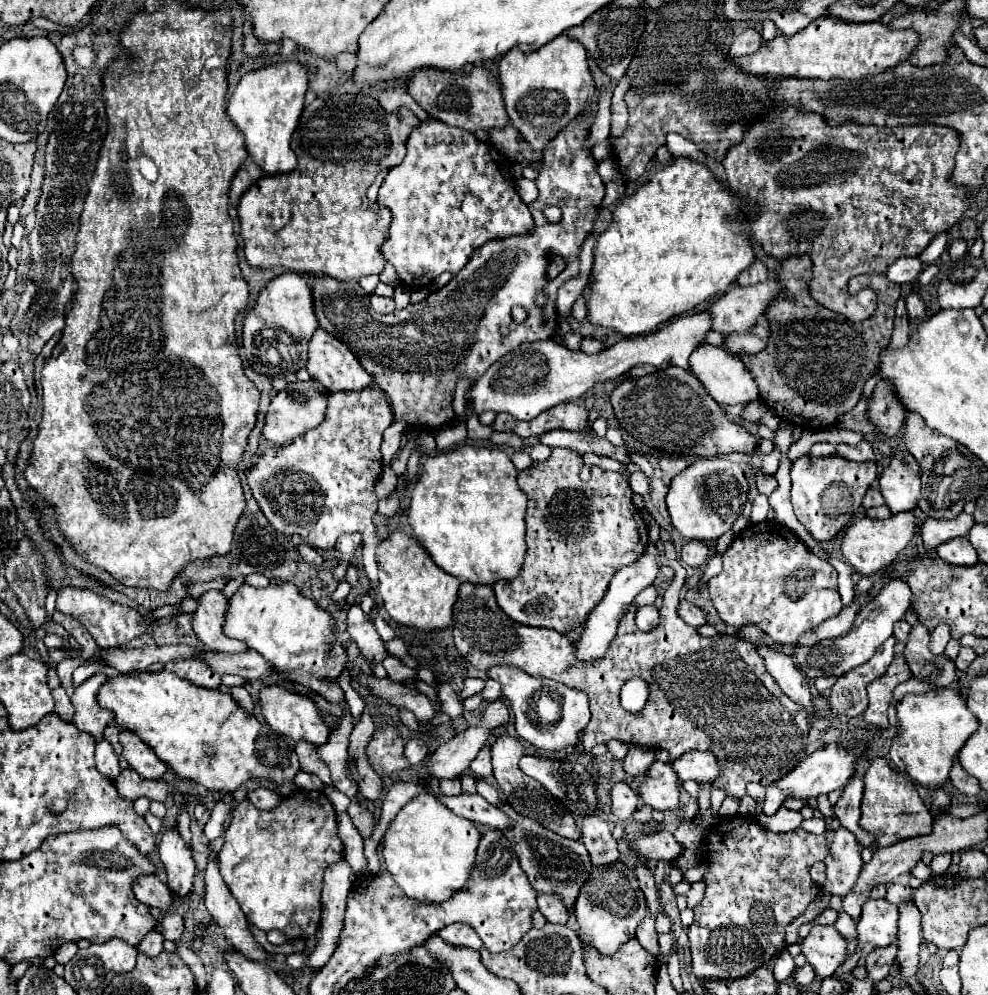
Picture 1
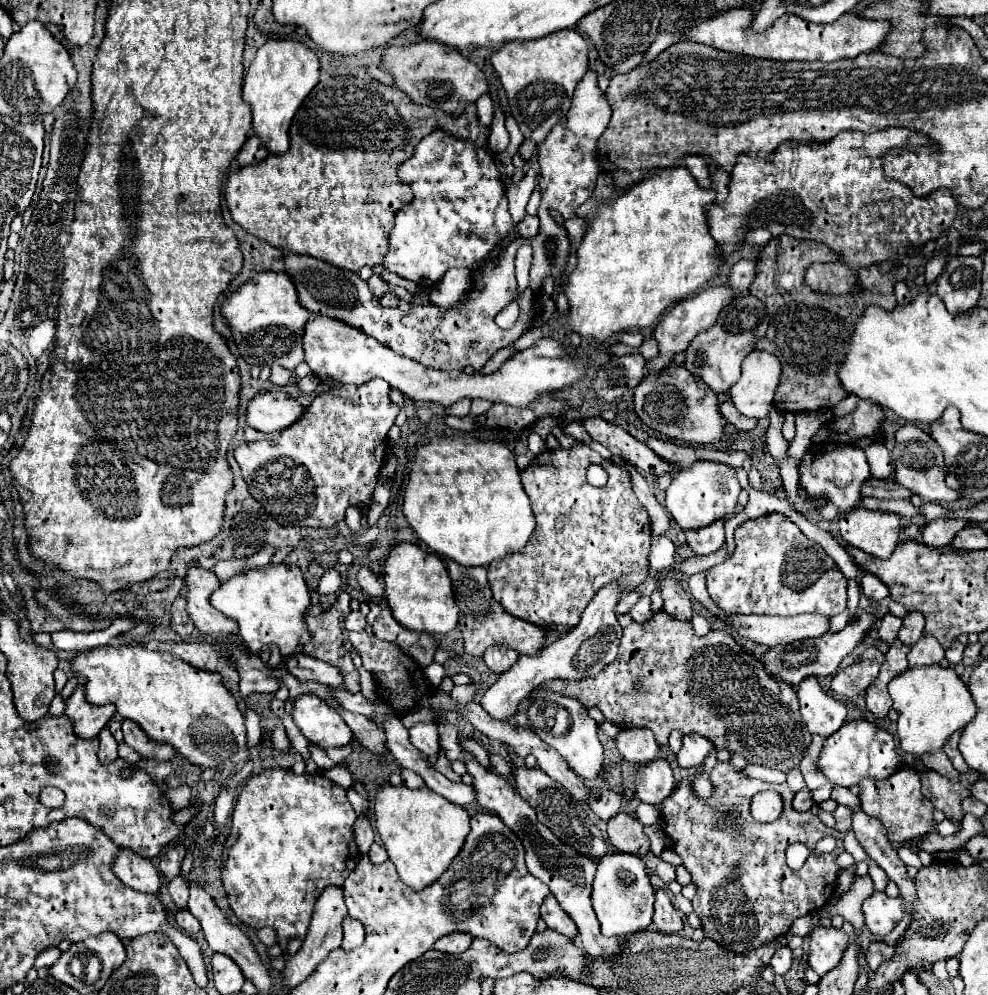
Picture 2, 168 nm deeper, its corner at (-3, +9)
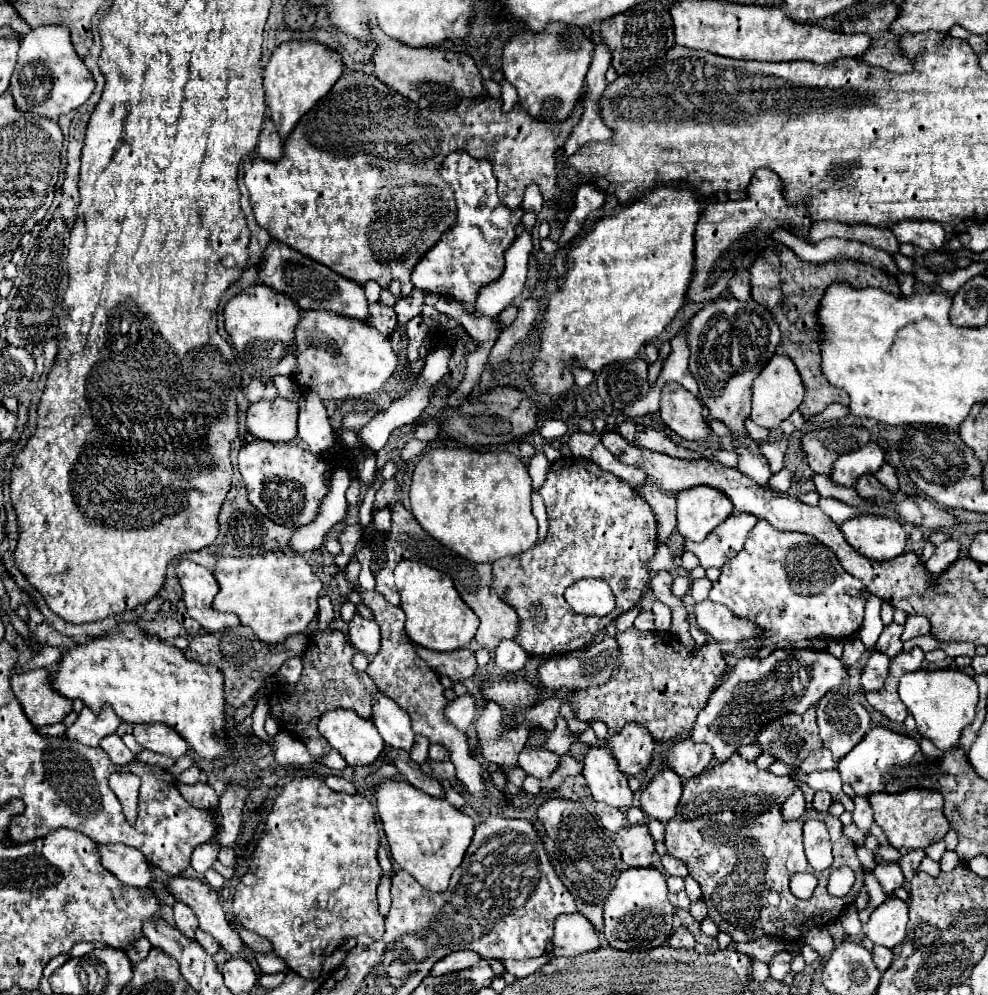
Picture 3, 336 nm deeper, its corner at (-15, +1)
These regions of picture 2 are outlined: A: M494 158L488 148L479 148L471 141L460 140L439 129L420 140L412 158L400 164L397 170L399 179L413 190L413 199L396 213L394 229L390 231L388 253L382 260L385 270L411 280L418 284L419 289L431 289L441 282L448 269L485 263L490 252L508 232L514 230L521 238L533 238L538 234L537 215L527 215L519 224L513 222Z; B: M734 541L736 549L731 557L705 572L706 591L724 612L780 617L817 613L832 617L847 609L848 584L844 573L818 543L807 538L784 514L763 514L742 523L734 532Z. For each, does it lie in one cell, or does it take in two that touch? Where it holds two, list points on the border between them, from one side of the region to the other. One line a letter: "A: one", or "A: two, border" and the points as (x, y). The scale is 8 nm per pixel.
A: one
B: one

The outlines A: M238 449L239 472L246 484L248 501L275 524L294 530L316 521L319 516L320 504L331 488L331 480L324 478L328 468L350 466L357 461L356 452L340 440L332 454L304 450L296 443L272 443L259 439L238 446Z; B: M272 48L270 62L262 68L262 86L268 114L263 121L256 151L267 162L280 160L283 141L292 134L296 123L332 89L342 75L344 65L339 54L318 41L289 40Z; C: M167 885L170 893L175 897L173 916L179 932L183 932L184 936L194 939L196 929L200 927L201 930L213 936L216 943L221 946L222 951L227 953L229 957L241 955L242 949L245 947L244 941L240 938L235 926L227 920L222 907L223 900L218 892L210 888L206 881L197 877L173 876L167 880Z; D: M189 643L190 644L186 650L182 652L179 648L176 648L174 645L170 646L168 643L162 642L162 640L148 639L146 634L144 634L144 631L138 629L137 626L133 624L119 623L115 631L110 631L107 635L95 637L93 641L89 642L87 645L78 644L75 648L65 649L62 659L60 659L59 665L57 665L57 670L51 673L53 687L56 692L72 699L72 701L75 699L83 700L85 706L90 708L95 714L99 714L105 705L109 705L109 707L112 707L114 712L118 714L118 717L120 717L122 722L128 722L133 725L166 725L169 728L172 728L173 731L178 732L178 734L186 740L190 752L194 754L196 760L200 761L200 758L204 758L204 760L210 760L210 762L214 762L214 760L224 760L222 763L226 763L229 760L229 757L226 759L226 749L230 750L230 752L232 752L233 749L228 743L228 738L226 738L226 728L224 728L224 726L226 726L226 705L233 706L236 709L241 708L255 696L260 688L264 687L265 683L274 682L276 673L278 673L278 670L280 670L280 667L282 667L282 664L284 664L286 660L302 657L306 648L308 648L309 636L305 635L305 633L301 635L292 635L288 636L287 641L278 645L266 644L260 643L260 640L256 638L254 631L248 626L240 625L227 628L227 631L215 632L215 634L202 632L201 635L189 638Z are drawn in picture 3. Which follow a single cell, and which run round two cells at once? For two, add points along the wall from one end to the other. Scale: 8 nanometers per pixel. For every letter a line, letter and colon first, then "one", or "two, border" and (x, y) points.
A: one
B: two, border (266, 117), (273, 123), (282, 141)
C: two, border (175, 899), (181, 899), (193, 911), (199, 926)
D: two, border (183, 652), (187, 659), (212, 665), (221, 673), (225, 690), (224, 699), (227, 704)

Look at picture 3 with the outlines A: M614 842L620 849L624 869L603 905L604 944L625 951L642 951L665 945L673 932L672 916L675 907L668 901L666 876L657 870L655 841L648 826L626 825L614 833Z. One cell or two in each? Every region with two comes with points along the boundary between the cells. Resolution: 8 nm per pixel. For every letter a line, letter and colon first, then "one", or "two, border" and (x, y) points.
A: two, border (654, 865), (645, 867), (627, 866), (624, 868)

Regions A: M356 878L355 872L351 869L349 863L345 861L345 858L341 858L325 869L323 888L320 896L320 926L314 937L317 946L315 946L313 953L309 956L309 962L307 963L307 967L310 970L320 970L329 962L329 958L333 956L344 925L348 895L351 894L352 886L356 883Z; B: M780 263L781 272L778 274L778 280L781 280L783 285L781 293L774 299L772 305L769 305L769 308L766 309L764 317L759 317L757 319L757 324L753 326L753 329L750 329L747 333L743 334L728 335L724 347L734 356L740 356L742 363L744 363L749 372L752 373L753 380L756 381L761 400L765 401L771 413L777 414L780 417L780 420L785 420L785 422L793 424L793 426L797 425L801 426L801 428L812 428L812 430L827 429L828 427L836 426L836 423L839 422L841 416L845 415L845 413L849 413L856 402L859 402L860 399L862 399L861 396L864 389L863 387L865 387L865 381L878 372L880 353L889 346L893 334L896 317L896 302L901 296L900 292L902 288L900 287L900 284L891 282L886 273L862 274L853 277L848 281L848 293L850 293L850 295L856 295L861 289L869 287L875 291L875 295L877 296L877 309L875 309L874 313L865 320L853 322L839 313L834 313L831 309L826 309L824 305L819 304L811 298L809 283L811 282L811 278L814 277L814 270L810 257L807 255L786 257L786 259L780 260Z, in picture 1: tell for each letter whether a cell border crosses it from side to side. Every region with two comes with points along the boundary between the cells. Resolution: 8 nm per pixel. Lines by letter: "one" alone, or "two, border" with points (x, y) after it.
A: one
B: two, border (765, 316), (770, 328), (770, 335), (765, 347), (758, 352), (743, 353), (740, 356)

